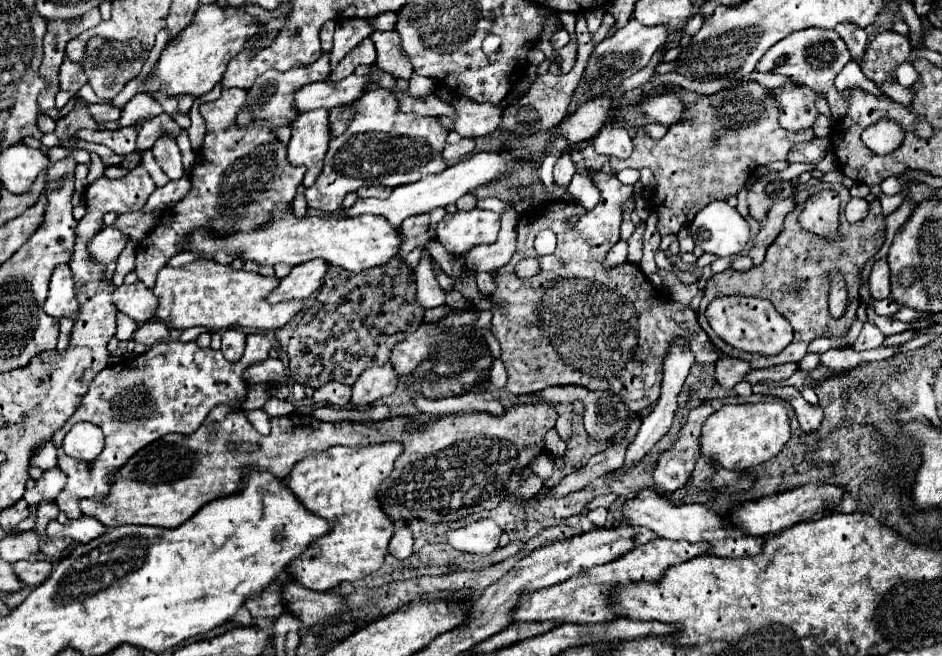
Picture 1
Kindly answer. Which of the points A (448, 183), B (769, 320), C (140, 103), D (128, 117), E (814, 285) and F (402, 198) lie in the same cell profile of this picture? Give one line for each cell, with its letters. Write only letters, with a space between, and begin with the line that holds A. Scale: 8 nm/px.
A F
B
C D
E

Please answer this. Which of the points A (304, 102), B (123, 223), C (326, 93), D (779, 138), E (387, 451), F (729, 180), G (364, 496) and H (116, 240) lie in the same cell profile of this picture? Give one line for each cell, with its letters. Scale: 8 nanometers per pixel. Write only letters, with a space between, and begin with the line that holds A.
A C
B
D F
E G
H

